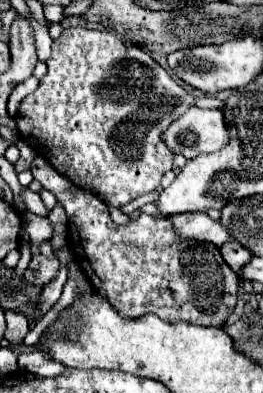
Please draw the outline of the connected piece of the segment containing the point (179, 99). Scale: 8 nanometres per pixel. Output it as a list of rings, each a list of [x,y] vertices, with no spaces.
[[[64,29],[62,37],[52,43],[52,57],[46,65],[48,73],[40,79],[38,89],[24,97],[16,115],[20,137],[60,175],[68,177],[76,187],[96,193],[112,207],[126,205],[134,197],[154,191],[162,175],[174,169],[174,153],[164,145],[162,135],[176,117],[196,103],[196,97],[172,79],[142,47],[124,45],[112,31]]]

